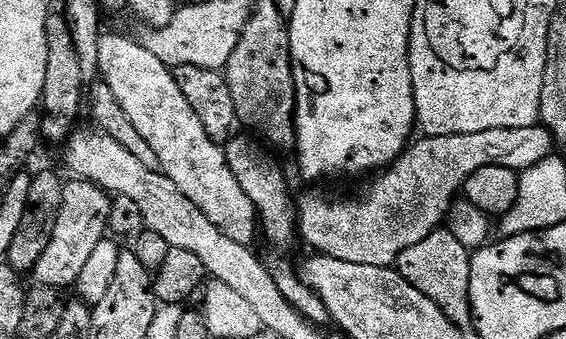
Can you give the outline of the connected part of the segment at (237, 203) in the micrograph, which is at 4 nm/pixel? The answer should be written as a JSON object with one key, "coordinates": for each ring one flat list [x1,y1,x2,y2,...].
{"coordinates":[[105,33,98,44,98,64,100,65,99,77,114,92,118,104,122,104,122,112,130,116,130,124,150,144,150,149,154,151,154,156,158,156,160,170,174,184,178,184,178,192,190,200,210,220,210,224,217,226,230,240,238,240,238,244,246,247,253,245,256,234,258,238,258,219,255,207,250,204,245,193,242,192,234,172,230,172,228,161,224,155,223,149,217,143,206,136,206,128,202,128,202,120,194,116,194,108,186,104,186,96,182,96,178,84,174,80,172,70,158,60,153,53,148,52,144,46,134,37,123,38,120,34]]}

